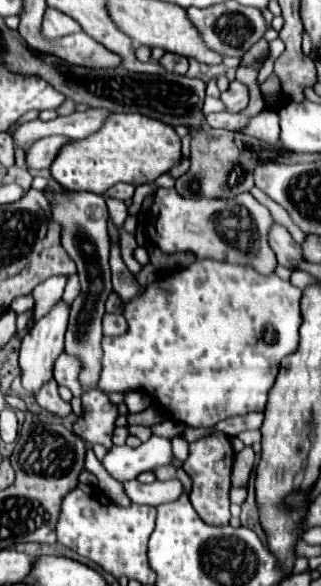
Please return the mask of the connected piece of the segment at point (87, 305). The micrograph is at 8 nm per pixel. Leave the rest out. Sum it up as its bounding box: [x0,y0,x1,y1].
[44,191,112,385]

